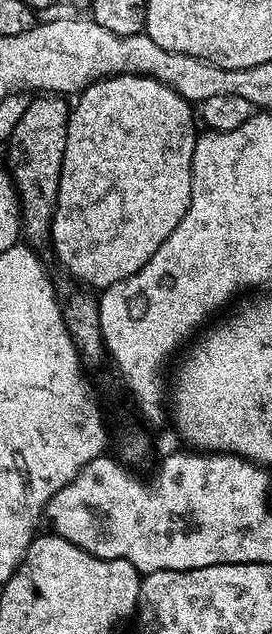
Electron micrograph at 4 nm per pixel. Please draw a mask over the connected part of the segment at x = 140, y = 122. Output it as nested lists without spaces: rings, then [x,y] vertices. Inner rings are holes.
[[[120,75],[119,77],[105,77],[102,81],[93,81],[87,89],[77,94],[75,105],[70,109],[70,121],[66,125],[66,146],[64,147],[64,163],[60,171],[60,187],[54,208],[54,217],[50,220],[49,244],[54,244],[54,253],[58,261],[78,281],[94,291],[101,291],[136,275],[156,251],[160,251],[160,243],[176,231],[180,219],[184,219],[190,200],[192,199],[192,159],[194,148],[200,136],[199,130],[194,130],[196,113],[192,110],[191,102],[183,99],[178,92],[164,83],[151,77],[137,77],[137,75]]]

